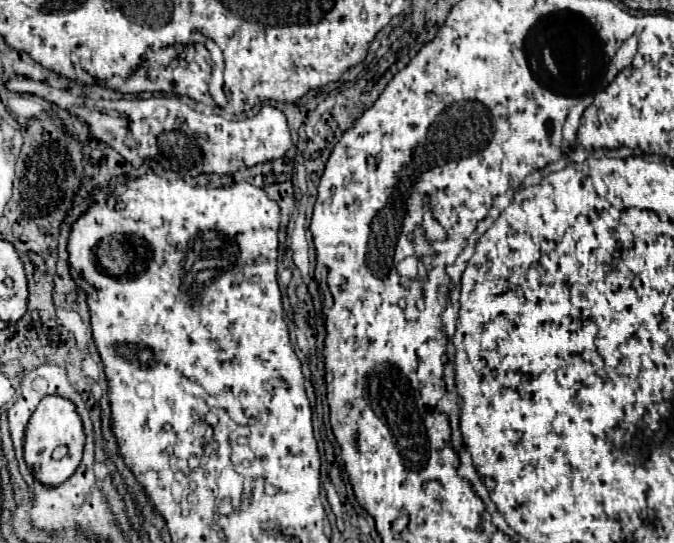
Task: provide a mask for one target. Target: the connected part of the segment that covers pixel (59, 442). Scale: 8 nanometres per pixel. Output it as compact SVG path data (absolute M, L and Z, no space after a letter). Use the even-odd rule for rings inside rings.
M47 396L39 402L37 410L33 412L27 430L25 430L25 444L23 444L23 458L27 466L33 470L33 476L45 484L45 486L59 486L65 482L79 466L81 454L83 454L83 424L81 418L73 406L73 402L61 398L61 396ZM57 446L67 446L67 456L61 458L59 462L51 460L51 452Z

